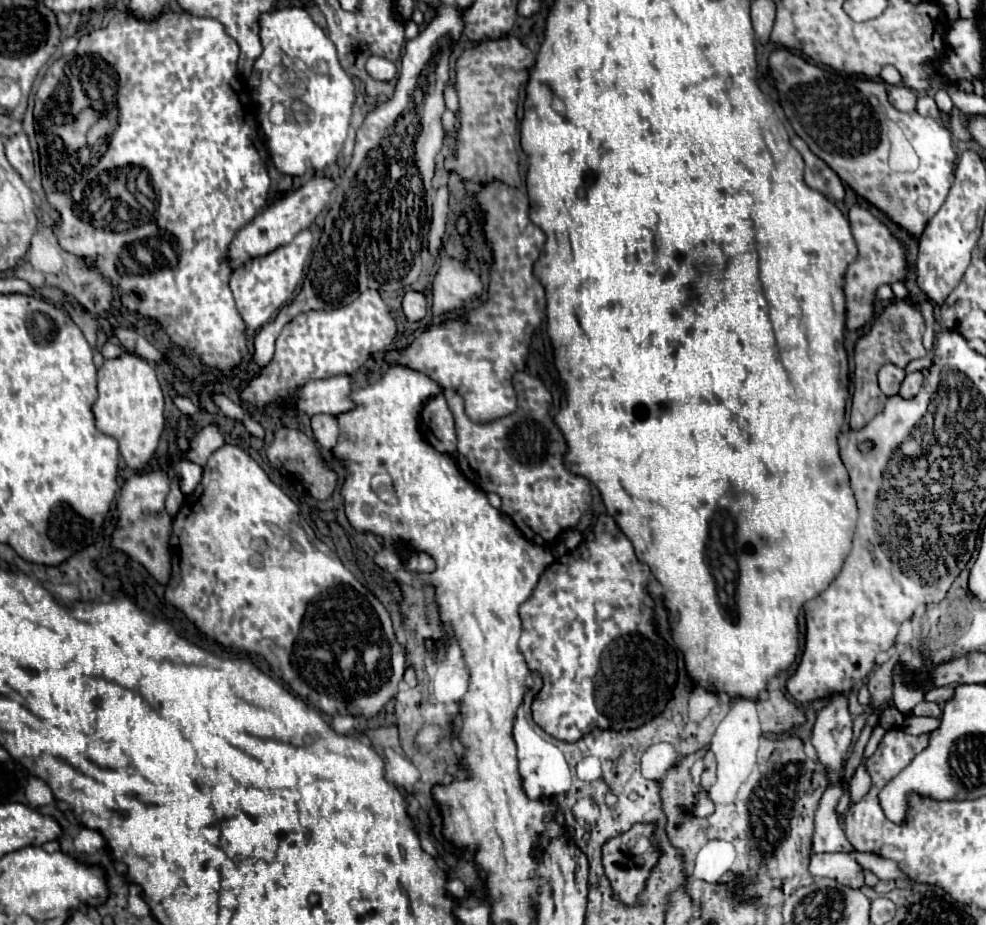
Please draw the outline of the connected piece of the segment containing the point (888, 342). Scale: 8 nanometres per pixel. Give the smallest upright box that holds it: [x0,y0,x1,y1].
[850,300,926,430]

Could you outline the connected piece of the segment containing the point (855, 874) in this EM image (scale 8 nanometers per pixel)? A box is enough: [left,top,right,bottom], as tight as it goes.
[810,852,864,888]

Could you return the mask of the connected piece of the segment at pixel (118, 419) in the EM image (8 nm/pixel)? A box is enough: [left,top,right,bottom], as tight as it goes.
[92,352,164,470]

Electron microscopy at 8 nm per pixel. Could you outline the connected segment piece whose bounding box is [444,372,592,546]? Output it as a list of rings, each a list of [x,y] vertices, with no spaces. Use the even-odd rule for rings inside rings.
[[[518,372],[516,374],[516,392],[518,392],[518,408],[516,412],[496,418],[492,422],[474,422],[464,412],[464,398],[456,390],[444,390],[444,396],[454,412],[456,420],[456,436],[458,436],[458,456],[468,462],[468,474],[474,478],[470,480],[484,492],[494,492],[502,498],[502,512],[512,518],[516,528],[534,544],[538,546],[552,546],[556,538],[566,532],[568,528],[574,528],[580,518],[590,510],[592,504],[592,488],[590,482],[584,476],[572,474],[564,464],[566,454],[566,440],[562,430],[554,422],[554,410],[552,408],[552,396],[542,384],[542,380]]]

